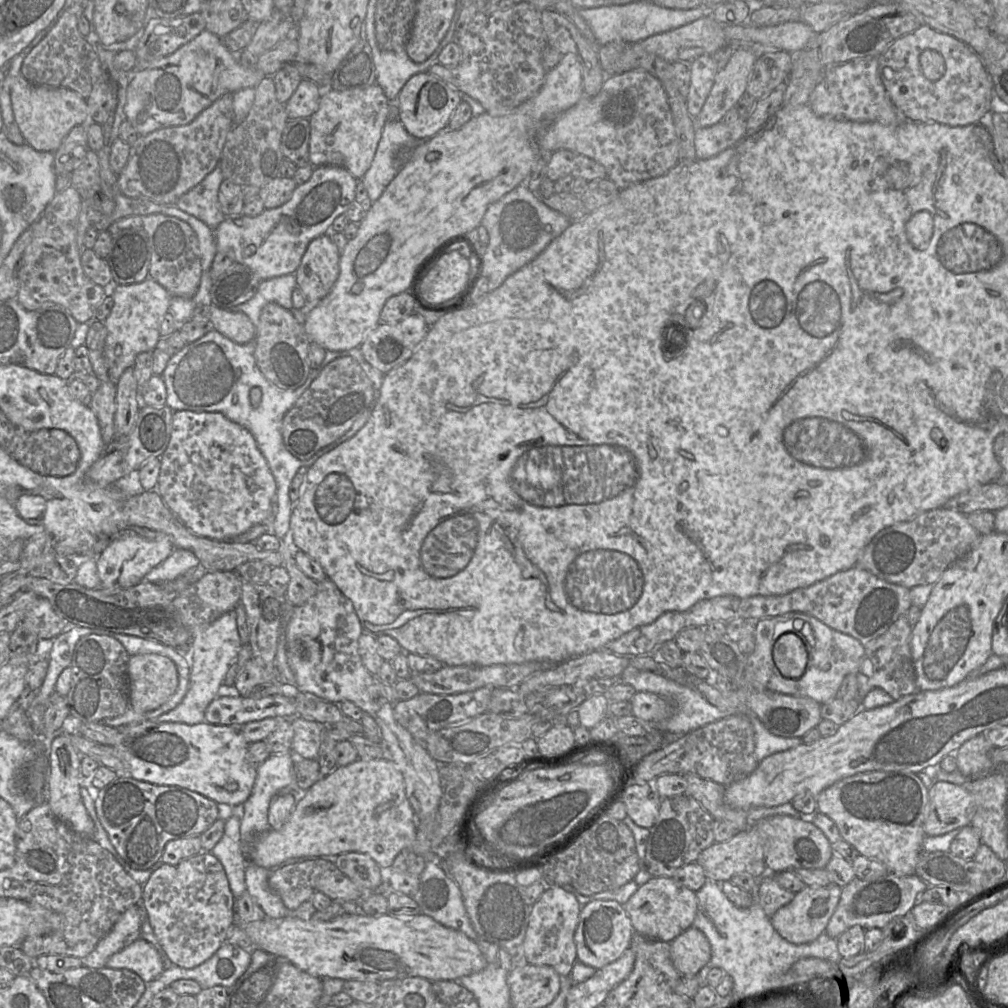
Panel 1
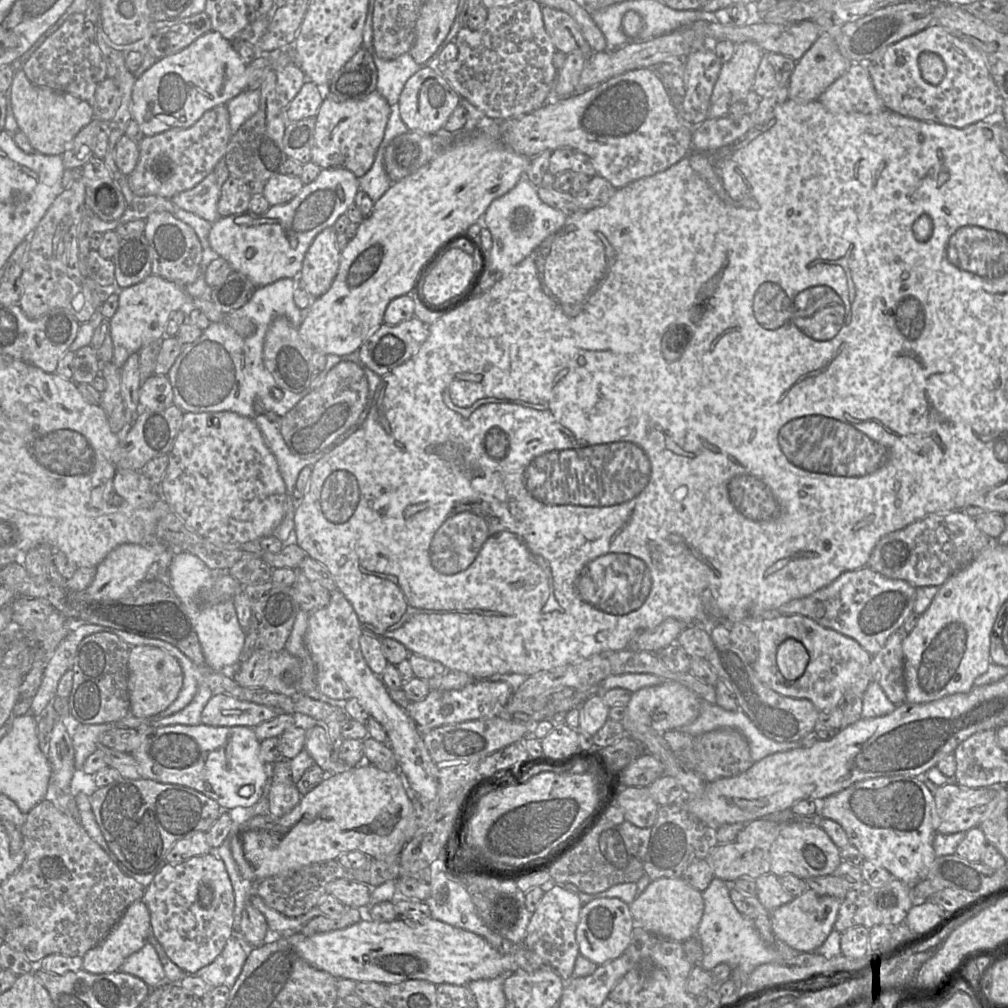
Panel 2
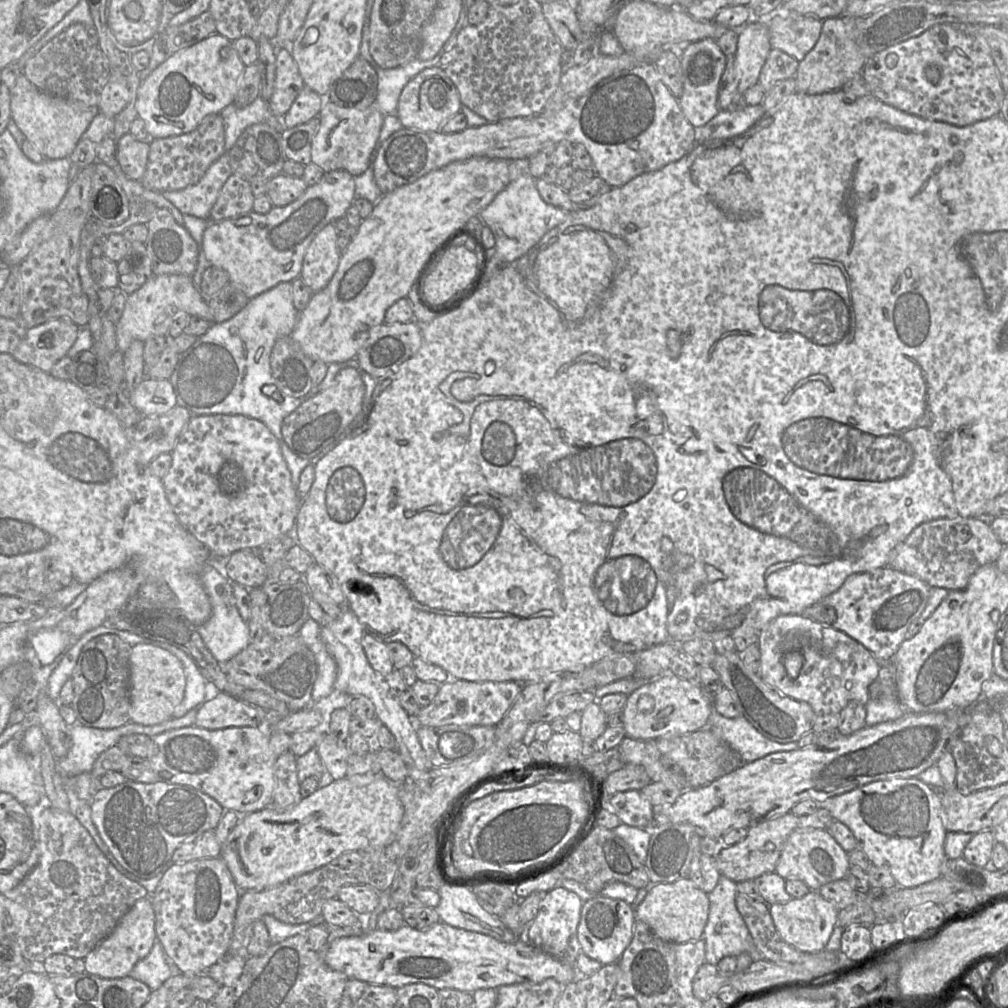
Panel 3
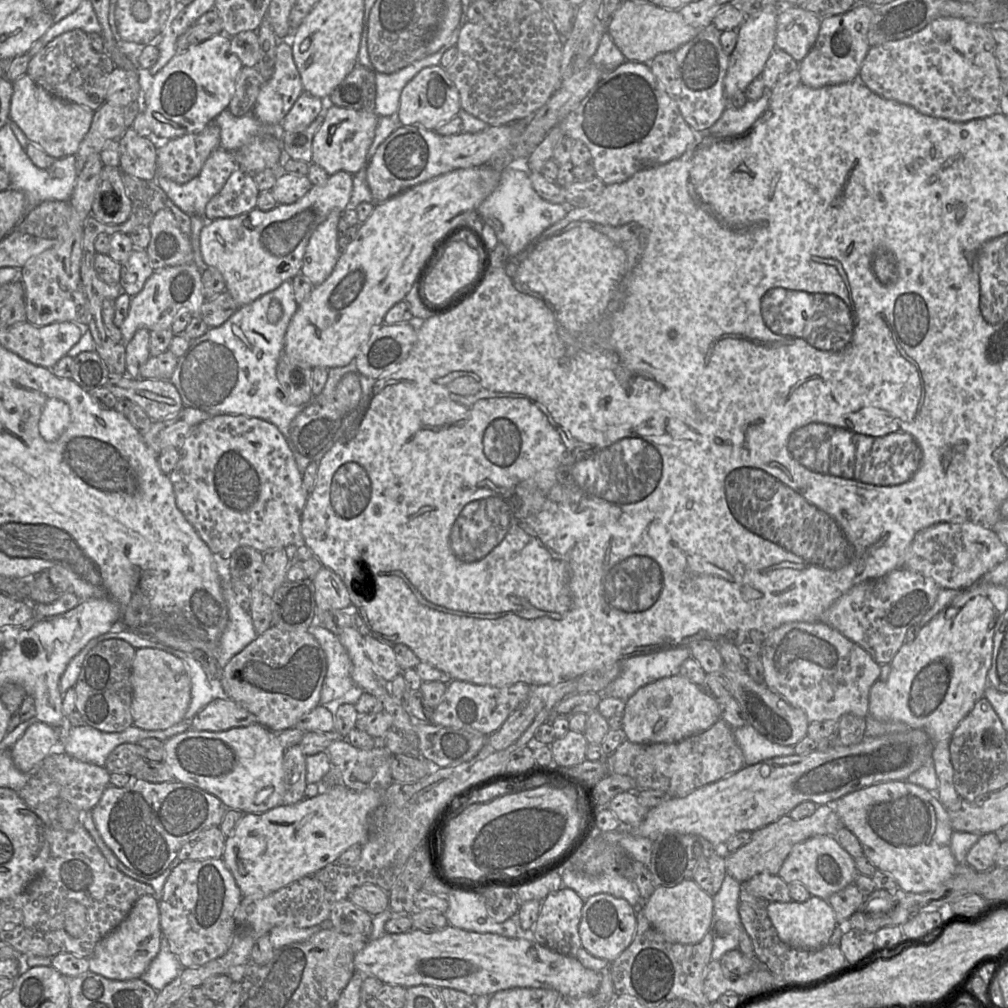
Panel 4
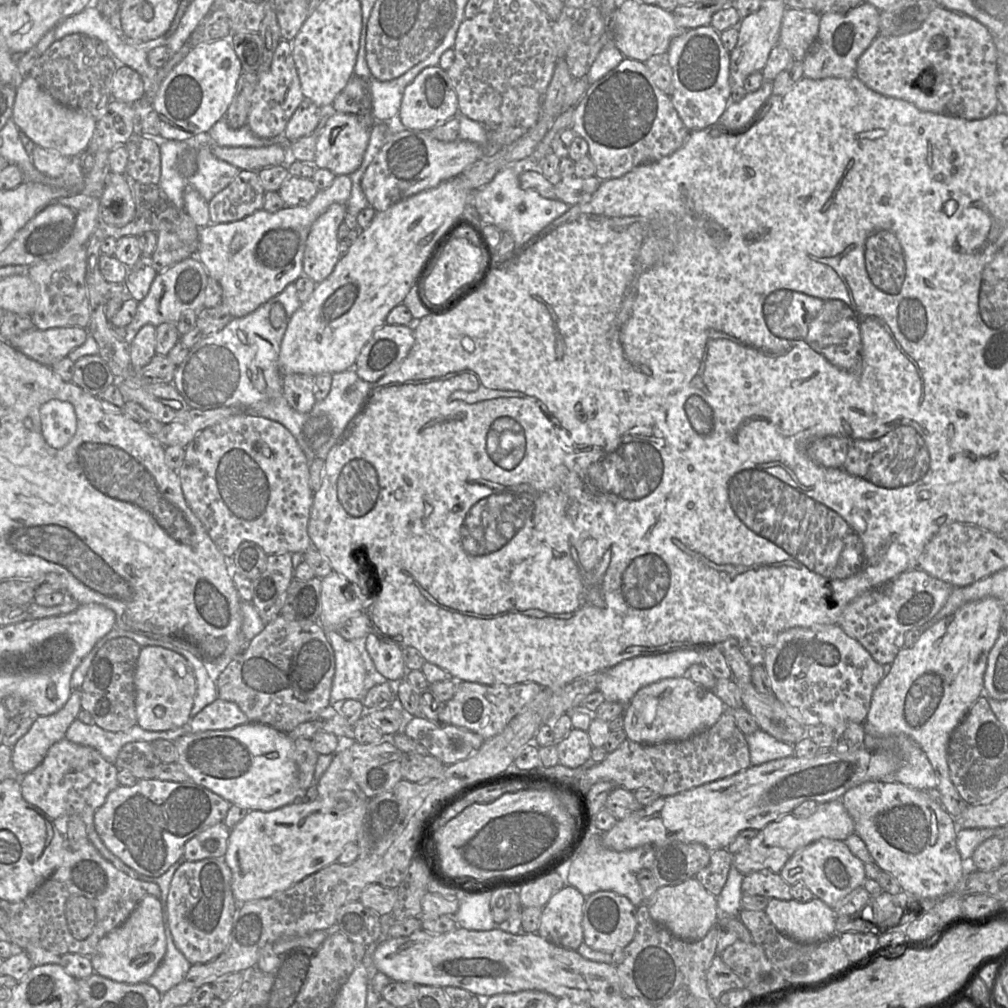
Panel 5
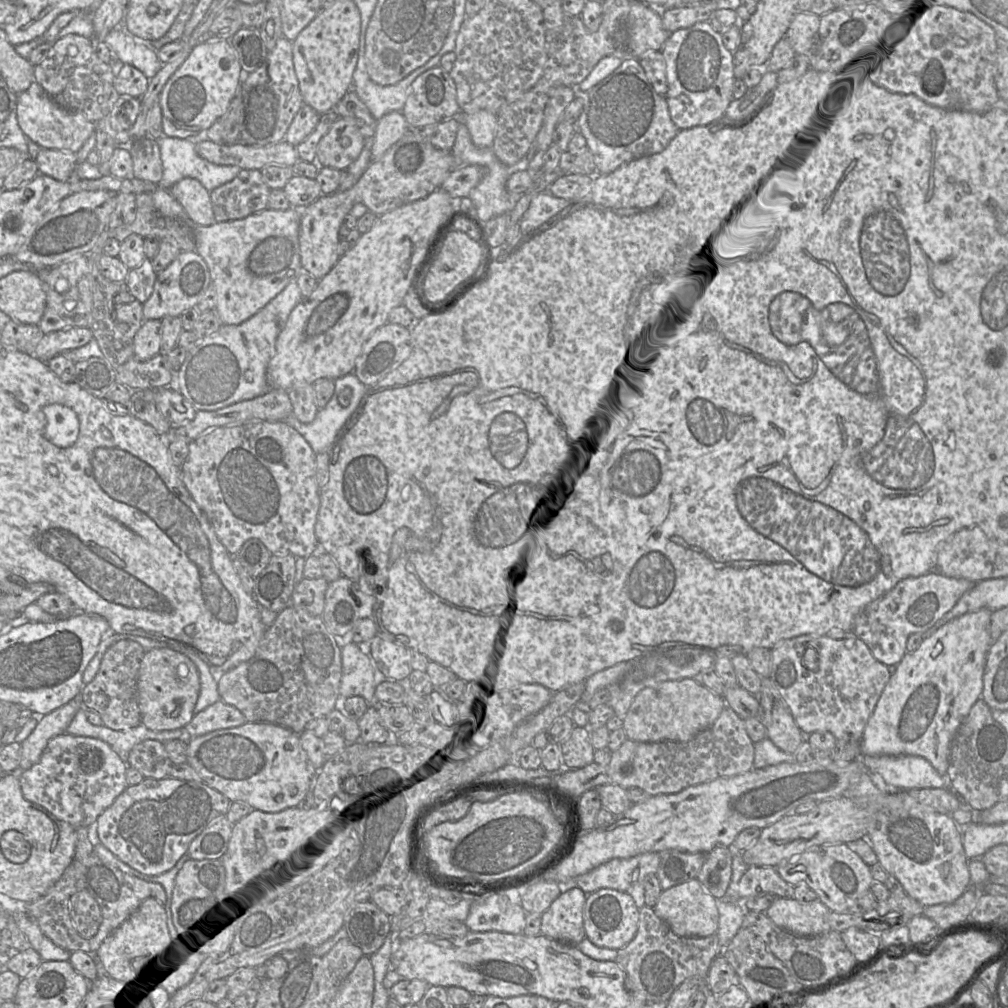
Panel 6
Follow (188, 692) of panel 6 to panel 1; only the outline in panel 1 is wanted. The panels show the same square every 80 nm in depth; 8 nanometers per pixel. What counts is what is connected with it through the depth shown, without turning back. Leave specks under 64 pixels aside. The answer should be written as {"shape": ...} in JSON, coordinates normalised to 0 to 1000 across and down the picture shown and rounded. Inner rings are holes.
{"shape":[[[158,649],[129,651],[127,670],[129,701],[135,706],[157,702],[173,688],[177,681],[174,658]]]}

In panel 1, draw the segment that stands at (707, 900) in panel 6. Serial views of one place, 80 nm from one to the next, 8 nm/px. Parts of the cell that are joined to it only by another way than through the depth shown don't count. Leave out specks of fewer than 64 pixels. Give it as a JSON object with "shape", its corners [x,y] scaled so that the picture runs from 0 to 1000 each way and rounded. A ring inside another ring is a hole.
{"shape":[[[648,870],[635,879],[618,899],[631,926],[665,936],[687,919],[692,904],[692,893],[690,885],[673,878],[668,871]]]}

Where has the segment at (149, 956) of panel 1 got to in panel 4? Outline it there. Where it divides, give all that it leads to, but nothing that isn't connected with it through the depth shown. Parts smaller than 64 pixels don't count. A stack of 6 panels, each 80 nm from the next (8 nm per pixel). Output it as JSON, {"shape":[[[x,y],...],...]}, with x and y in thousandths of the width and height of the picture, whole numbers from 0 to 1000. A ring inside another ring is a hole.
{"shape":[[[160,930],[159,942],[139,971],[156,985],[173,973],[181,960],[176,949],[170,944],[167,934]]]}

